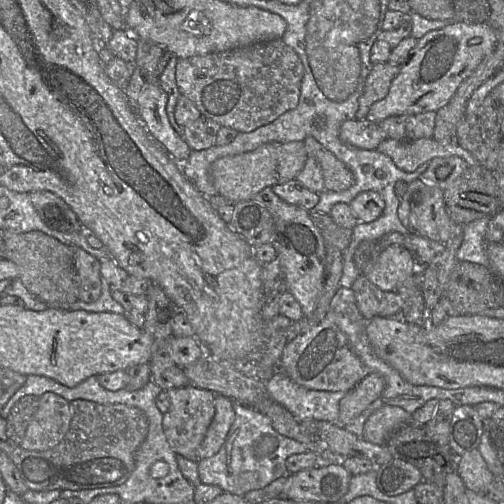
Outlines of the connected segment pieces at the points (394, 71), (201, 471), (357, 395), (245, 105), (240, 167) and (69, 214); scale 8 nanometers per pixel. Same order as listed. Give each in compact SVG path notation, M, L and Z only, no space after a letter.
M388 61L373 64L372 70L367 77L364 91L359 98L356 119L365 119L371 106L386 97L392 81L400 71L400 66L401 64L392 64Z
M234 403L234 411L235 420L225 442L215 455L198 460L197 470L201 483L217 485L224 492L243 496L288 474L286 459L308 450L298 441L279 434L273 428L271 419L253 407Z
M370 373L352 390L347 392L339 402L340 427L345 427L359 416L372 402L378 399L386 386L382 375Z
M282 39L254 42L226 51L177 59L180 95L191 100L201 115L237 132L251 132L297 107L304 65Z
M304 141L267 143L246 153L215 160L210 166L210 177L219 195L232 202L251 200L266 187L296 179L297 174L304 168L307 157Z
M32 191L29 197L41 220L49 228L63 233L84 230L71 207L53 192Z

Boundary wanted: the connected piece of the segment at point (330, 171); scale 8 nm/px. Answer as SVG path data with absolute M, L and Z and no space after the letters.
M327 149L318 151L316 159L323 173L326 190L341 192L354 184L355 177L352 171Z

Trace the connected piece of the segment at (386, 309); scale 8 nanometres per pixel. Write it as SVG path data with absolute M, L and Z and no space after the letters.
M361 273L351 288L358 309L367 320L375 316L400 317L402 299L397 292L381 290Z

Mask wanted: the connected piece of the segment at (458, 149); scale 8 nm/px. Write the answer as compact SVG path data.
M433 137L411 141L384 139L376 150L389 156L395 165L405 172L414 172L422 164L437 157L457 156L469 166L480 165L474 156L457 142L440 143Z

